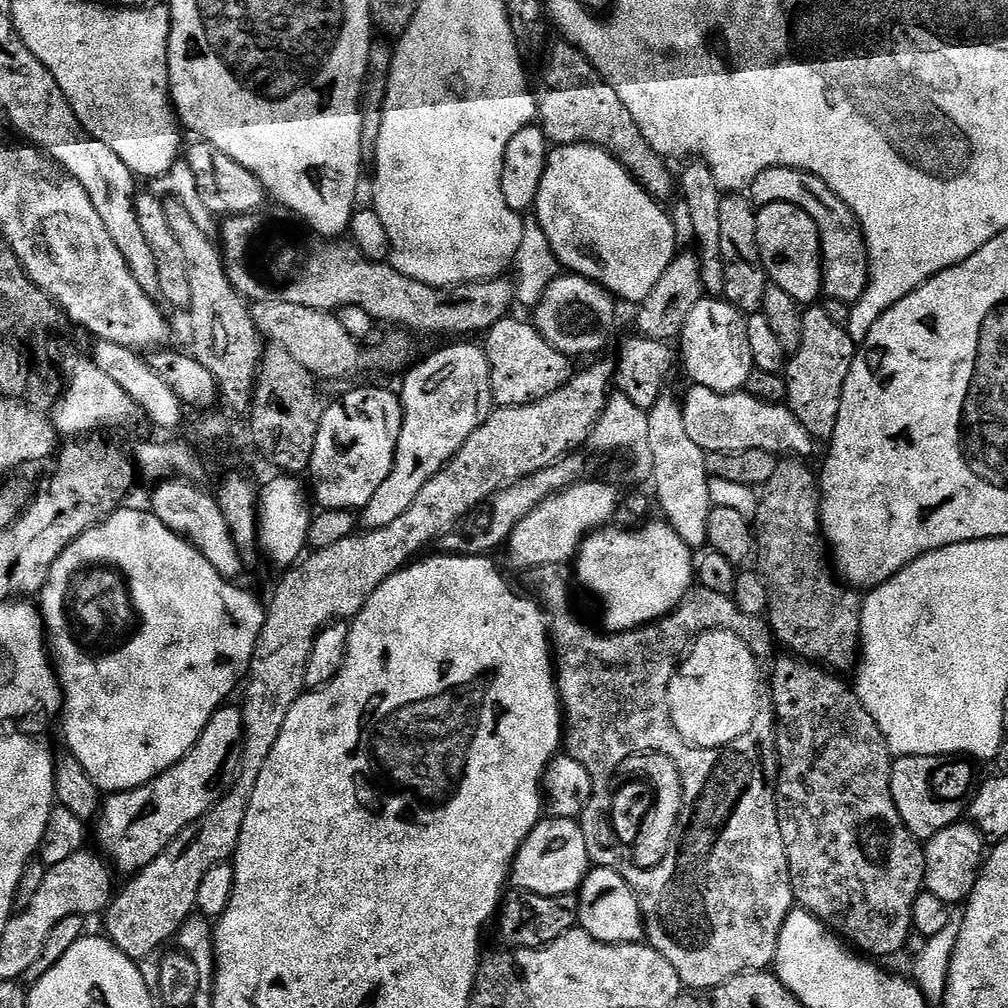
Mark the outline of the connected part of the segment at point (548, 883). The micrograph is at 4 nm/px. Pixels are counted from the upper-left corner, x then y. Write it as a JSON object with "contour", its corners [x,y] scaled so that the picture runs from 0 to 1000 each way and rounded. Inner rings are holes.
{"contour":[[[550,809],[536,813],[508,852],[507,880],[513,885],[543,889],[574,886],[589,853],[585,841],[583,845],[583,833],[584,826],[579,824],[574,813],[554,812]]]}

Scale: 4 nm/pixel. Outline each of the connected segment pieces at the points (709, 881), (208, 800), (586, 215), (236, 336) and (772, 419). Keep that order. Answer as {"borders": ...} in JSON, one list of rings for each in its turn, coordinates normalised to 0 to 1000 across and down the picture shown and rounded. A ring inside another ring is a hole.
{"borders":[[[[563,560],[534,562],[527,564],[526,571],[530,578],[536,579],[534,595],[546,612],[550,670],[560,711],[558,742],[562,749],[569,752],[569,756],[577,756],[577,760],[585,764],[585,772],[589,776],[610,771],[620,750],[631,747],[664,750],[676,768],[679,781],[678,809],[672,815],[664,845],[657,851],[656,857],[647,862],[635,862],[627,855],[617,861],[623,870],[623,878],[630,883],[635,893],[642,936],[653,942],[653,946],[657,946],[657,950],[661,950],[669,962],[673,962],[676,977],[683,982],[708,982],[716,974],[737,964],[761,961],[769,953],[776,919],[788,904],[782,848],[776,835],[770,803],[770,771],[774,765],[774,751],[770,749],[769,709],[765,705],[755,704],[736,732],[715,742],[691,742],[687,748],[690,750],[679,750],[685,746],[685,740],[677,728],[673,728],[665,712],[663,699],[663,682],[668,666],[690,632],[709,623],[718,623],[742,636],[746,647],[755,652],[762,651],[768,644],[768,628],[761,614],[736,609],[725,591],[708,589],[708,585],[691,582],[680,591],[674,603],[670,603],[659,614],[640,619],[628,627],[600,629],[594,622],[586,623],[571,612],[567,583],[563,580],[569,575],[569,567]]],[[[219,700],[208,712],[208,716],[204,716],[202,727],[198,729],[196,736],[192,736],[192,740],[176,758],[169,760],[161,769],[155,770],[149,776],[145,776],[140,782],[110,787],[102,795],[97,816],[94,818],[95,825],[93,821],[93,829],[99,832],[98,844],[108,854],[115,853],[116,866],[119,864],[134,867],[149,859],[149,855],[153,855],[153,851],[157,851],[157,847],[161,847],[161,843],[165,843],[165,839],[169,839],[169,835],[173,835],[173,831],[177,831],[177,827],[181,827],[181,823],[185,823],[188,815],[200,812],[200,808],[204,808],[204,804],[210,802],[212,797],[210,785],[213,782],[225,784],[230,781],[234,768],[238,765],[238,747],[242,736],[242,707],[237,701],[226,701]]],[[[558,143],[545,150],[530,215],[564,271],[588,278],[616,299],[637,300],[673,253],[666,213],[655,206],[601,148]]],[[[167,196],[163,198],[163,207],[169,228],[173,228],[177,244],[181,244],[181,256],[185,256],[187,265],[187,287],[190,293],[189,352],[211,371],[221,399],[223,397],[234,409],[245,410],[250,404],[260,352],[260,334],[250,318],[250,307],[231,286],[222,267],[219,247],[212,241],[211,235],[202,232],[192,222],[181,201]]],[[[687,381],[684,386],[677,393],[681,428],[699,450],[760,446],[767,450],[781,450],[786,454],[802,454],[812,444],[811,438],[800,429],[800,423],[796,423],[796,419],[792,419],[792,415],[788,415],[788,411],[778,401],[752,399],[741,387],[709,389],[695,381]]]]}

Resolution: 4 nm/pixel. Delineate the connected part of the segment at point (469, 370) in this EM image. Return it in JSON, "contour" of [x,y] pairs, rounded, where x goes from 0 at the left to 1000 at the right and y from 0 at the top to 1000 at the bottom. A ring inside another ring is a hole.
{"contour":[[[448,339],[445,345],[437,345],[429,349],[421,358],[410,360],[400,370],[400,381],[395,388],[397,402],[401,408],[399,431],[395,431],[395,446],[393,457],[379,482],[375,482],[375,490],[367,494],[367,498],[359,506],[359,520],[362,525],[387,522],[391,514],[403,510],[407,506],[407,498],[415,494],[415,486],[435,470],[462,442],[462,435],[482,419],[484,412],[490,407],[488,396],[488,380],[486,379],[486,359],[479,344],[472,339]]]}

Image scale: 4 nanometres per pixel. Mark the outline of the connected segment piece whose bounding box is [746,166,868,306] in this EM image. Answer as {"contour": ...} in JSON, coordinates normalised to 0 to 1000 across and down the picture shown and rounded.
{"contour":[[[768,165],[756,169],[746,178],[746,184],[740,188],[740,193],[751,207],[759,206],[772,200],[780,200],[800,208],[804,216],[808,216],[808,224],[812,224],[813,233],[813,245],[825,249],[825,254],[818,253],[815,261],[817,263],[817,289],[818,295],[830,298],[833,302],[844,304],[850,302],[857,295],[861,287],[861,241],[857,235],[857,229],[849,218],[849,213],[812,177],[803,171],[797,171],[791,167],[780,165]]]}

